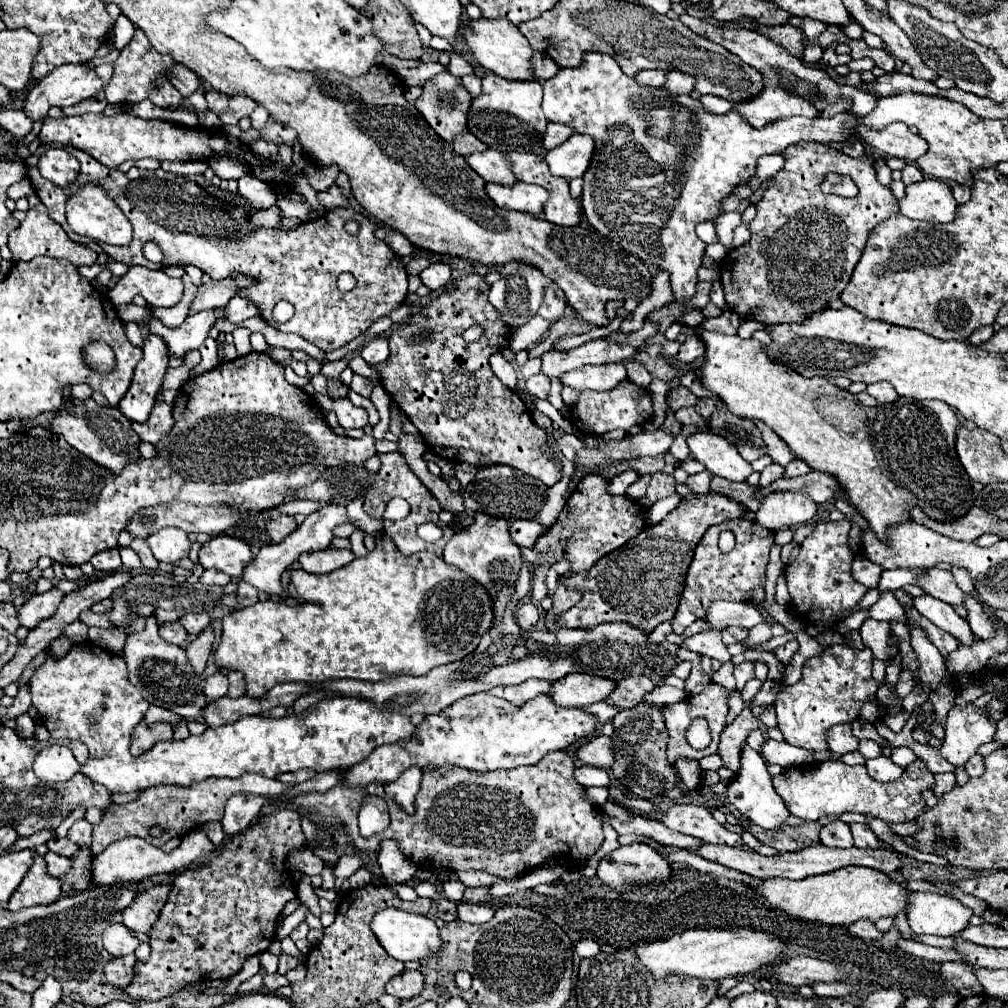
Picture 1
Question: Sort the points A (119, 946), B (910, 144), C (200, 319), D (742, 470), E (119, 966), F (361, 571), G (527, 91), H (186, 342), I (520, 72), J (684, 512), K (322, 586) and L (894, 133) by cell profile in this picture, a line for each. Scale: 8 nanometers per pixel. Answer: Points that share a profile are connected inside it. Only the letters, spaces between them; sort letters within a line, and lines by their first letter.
A
B L
C H
D
E
F K
G
I
J

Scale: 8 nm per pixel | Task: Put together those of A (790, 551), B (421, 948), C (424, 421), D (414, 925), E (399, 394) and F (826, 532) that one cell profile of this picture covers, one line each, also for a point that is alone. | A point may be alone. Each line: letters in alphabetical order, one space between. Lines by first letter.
A
B D
C E
F

